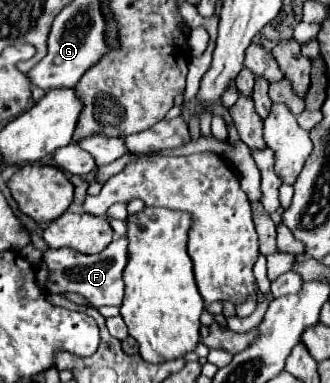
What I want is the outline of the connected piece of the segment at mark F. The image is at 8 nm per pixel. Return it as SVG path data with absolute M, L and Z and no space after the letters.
M115 237L101 253L85 255L79 251L73 251L71 247L59 247L59 249L47 249L43 253L43 261L49 267L49 279L45 285L47 293L79 293L87 299L87 303L95 309L103 305L119 305L123 299L123 269L129 261L129 239Z

